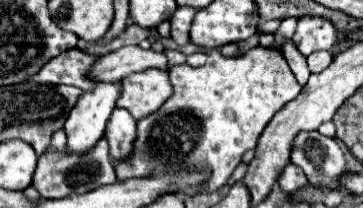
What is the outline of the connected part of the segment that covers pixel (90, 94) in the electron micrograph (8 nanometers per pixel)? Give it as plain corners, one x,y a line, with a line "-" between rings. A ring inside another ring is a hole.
102,83
92,91
84,91
64,123
68,151
84,153
104,135
106,123
122,93
120,83

